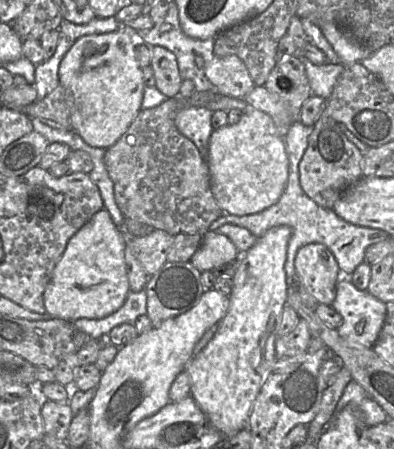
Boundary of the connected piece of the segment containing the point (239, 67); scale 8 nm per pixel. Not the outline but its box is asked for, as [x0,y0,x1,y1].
[205,55,255,98]

